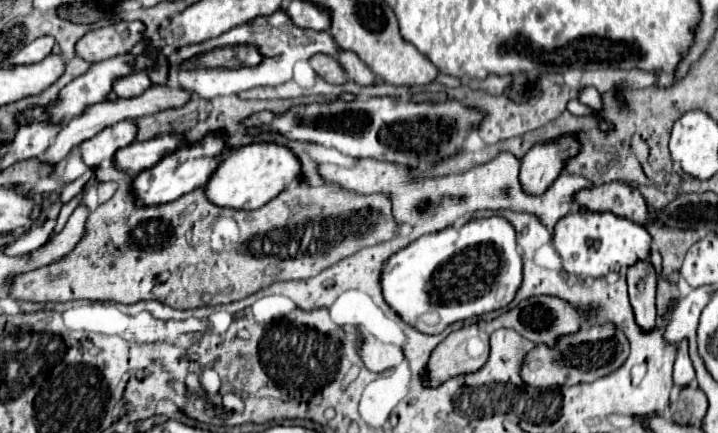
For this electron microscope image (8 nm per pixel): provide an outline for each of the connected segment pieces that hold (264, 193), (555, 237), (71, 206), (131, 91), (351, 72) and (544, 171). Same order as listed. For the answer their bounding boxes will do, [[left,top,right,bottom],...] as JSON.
[[202,143,300,211],[552,209,652,279],[50,193,82,237],[114,73,152,99],[338,51,378,85],[520,133,580,195]]

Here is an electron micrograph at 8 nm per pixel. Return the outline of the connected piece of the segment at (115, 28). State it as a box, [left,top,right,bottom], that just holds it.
[76,21,144,63]

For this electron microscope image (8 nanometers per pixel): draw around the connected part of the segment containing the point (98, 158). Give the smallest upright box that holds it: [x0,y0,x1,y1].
[80,121,136,167]

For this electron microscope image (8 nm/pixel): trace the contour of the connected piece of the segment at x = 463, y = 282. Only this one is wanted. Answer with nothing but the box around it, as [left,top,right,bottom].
[380,217,522,333]

